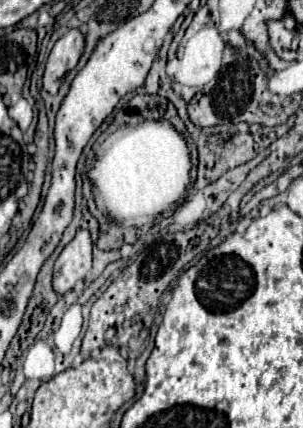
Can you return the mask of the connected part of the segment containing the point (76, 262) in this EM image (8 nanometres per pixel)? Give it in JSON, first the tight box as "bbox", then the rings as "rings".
{"bbox":[53,229,93,295],"rings":[[[79,229],[75,239],[61,251],[61,255],[55,261],[55,269],[53,269],[53,289],[55,289],[55,293],[63,295],[63,293],[71,291],[77,281],[87,277],[87,273],[91,271],[91,247],[93,245],[91,245],[89,231],[87,229]]]}

